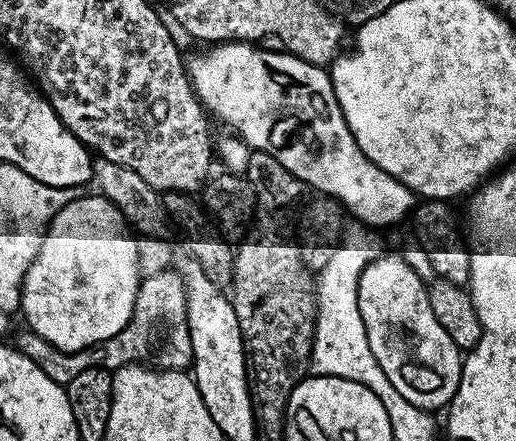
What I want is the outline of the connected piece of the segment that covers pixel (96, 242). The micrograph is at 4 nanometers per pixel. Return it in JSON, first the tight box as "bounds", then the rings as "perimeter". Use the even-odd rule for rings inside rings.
{"bounds":[18,192,142,350],"perimeter":[[[96,192],[91,193],[86,195],[85,198],[84,195],[78,196],[70,204],[62,206],[52,218],[44,235],[42,248],[38,252],[34,264],[30,264],[30,268],[24,277],[24,289],[19,291],[18,294],[18,306],[19,309],[24,309],[24,318],[28,321],[25,322],[27,329],[33,330],[35,334],[42,336],[42,340],[46,340],[50,345],[59,350],[85,350],[88,346],[97,346],[99,342],[105,342],[114,336],[118,336],[118,332],[122,332],[122,328],[126,328],[126,324],[134,312],[136,297],[140,291],[142,281],[142,246],[136,243],[137,235],[129,229],[129,224],[124,218],[124,213],[109,198],[103,197]]]}

